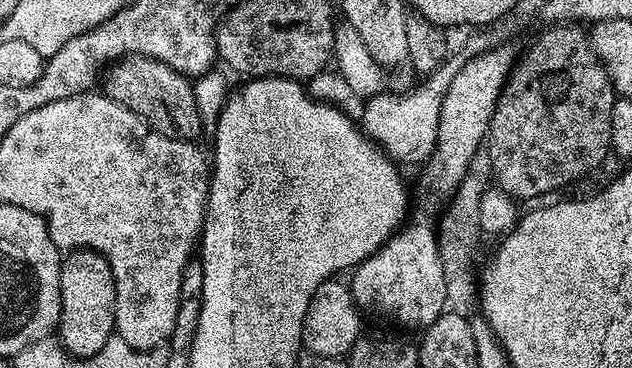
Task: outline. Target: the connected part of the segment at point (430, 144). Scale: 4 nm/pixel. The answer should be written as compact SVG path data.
M443 62L434 69L435 72L424 84L416 86L412 92L403 92L398 96L395 92L384 90L370 97L367 104L362 105L363 121L361 127L392 160L400 165L419 164L430 159L431 149L440 143L437 138L437 126L439 125L439 111L441 102L447 94L449 82L457 73L456 65Z

